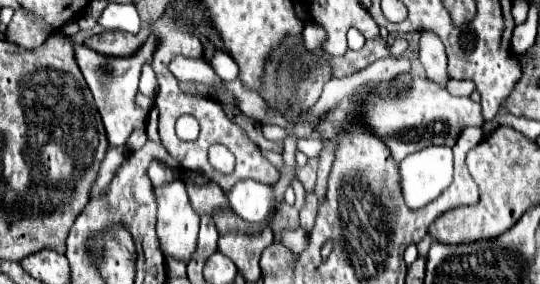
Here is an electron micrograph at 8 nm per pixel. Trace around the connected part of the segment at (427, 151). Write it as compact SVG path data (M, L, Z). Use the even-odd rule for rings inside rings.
M425 147L399 165L401 189L409 209L421 209L437 199L453 181L451 147Z

